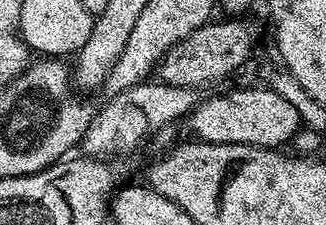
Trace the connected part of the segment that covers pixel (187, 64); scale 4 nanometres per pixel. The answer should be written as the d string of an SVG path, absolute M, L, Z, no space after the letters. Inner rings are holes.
M226 20L230 22L205 22L196 32L180 40L162 58L156 74L169 86L192 88L209 87L209 82L218 82L228 74L234 74L254 54L254 45L258 42L258 26L246 20Z

